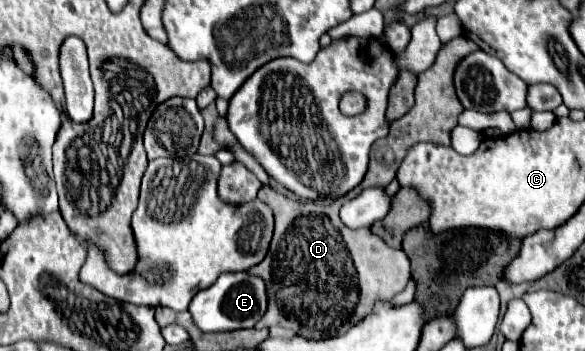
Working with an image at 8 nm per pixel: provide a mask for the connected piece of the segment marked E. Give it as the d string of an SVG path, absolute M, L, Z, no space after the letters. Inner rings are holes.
M247 272L237 274L221 274L219 280L197 292L191 300L191 318L201 332L229 332L241 328L253 328L267 308L265 284L261 278L249 276Z

